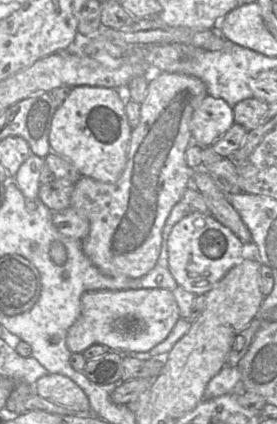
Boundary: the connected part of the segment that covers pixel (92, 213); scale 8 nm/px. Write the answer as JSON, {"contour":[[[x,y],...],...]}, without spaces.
{"contour":[[[154,72],[150,75],[146,97],[140,104],[140,121],[137,127],[132,129],[130,146],[128,149],[126,166],[114,183],[104,183],[92,178],[82,176],[73,185],[73,190],[70,196],[70,207],[76,212],[82,212],[89,222],[89,233],[82,241],[82,250],[90,261],[105,275],[111,277],[125,276],[128,278],[140,278],[146,275],[155,266],[161,250],[162,229],[172,210],[172,208],[181,200],[185,189],[192,185],[192,175],[195,170],[191,169],[185,159],[185,152],[192,144],[191,119],[195,110],[199,107],[203,99],[207,96],[206,86],[197,77],[168,72]]]}

